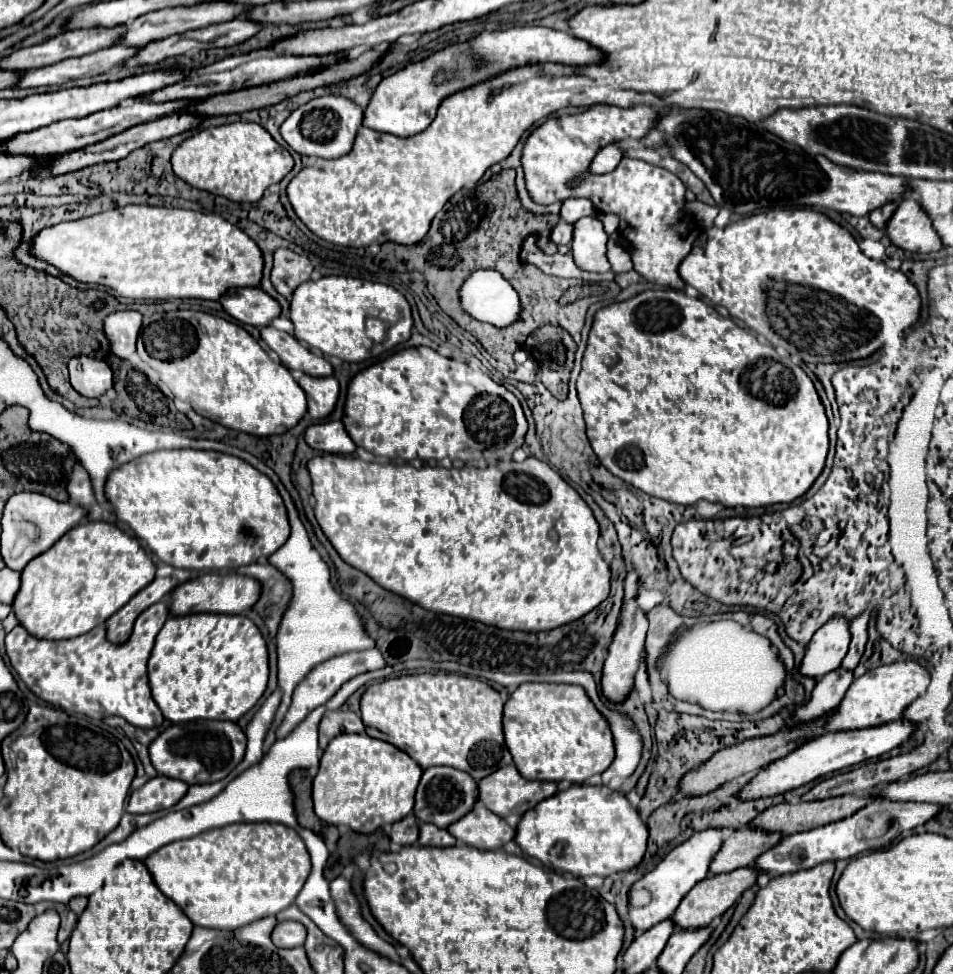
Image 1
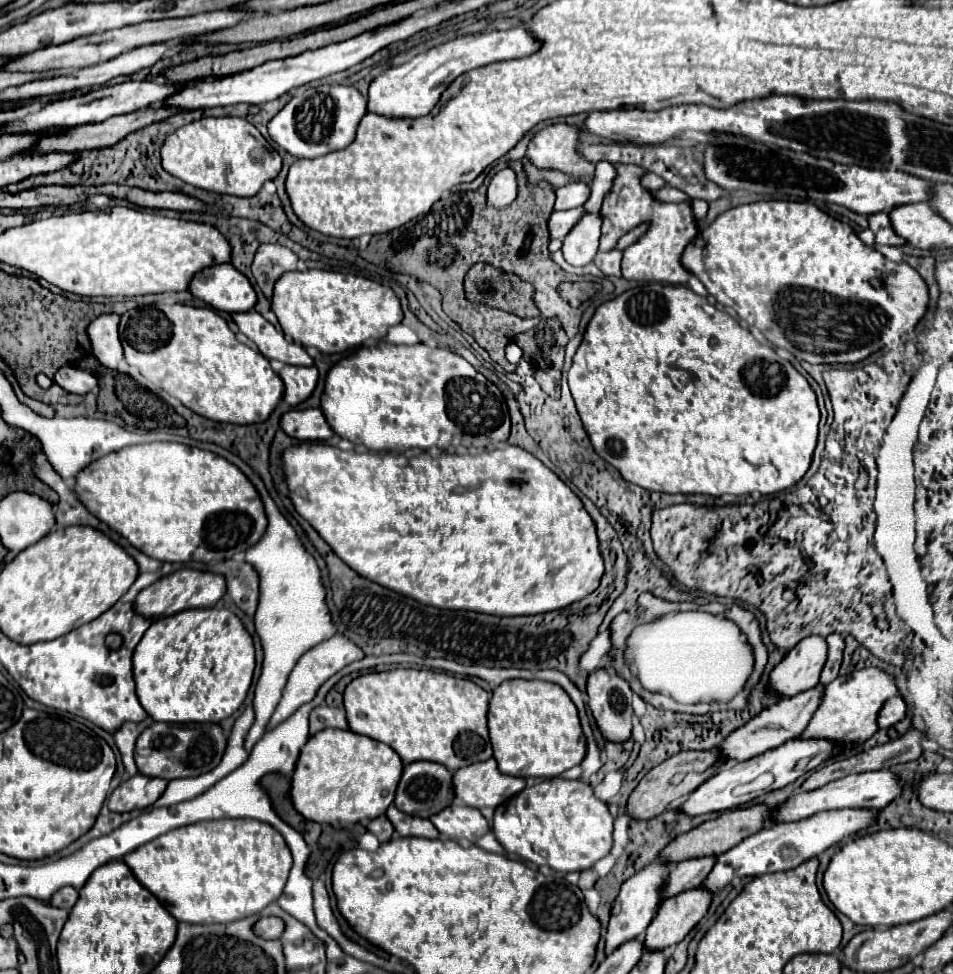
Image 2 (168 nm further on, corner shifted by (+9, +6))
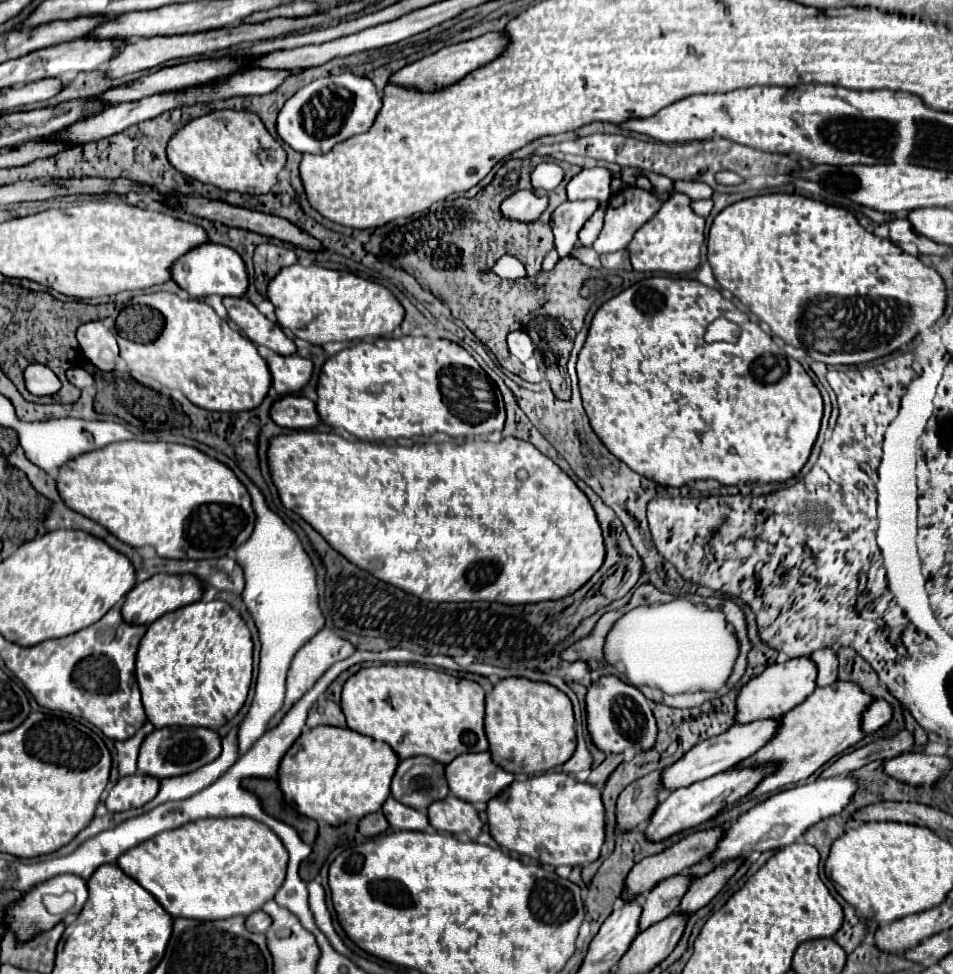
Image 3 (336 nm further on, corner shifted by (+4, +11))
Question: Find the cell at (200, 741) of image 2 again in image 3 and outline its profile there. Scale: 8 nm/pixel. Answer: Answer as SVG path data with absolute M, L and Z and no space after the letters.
M162 728L154 730L150 736L146 736L146 742L142 742L142 750L138 756L138 772L148 774L154 778L170 778L194 772L202 768L204 764L218 758L220 748L220 736L206 728Z

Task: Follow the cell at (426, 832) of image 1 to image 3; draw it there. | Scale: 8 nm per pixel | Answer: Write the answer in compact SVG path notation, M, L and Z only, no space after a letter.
M388 796L388 800L384 802L382 812L384 812L388 824L394 828L400 828L400 830L424 830L428 826L428 818L422 812L400 804L392 796Z

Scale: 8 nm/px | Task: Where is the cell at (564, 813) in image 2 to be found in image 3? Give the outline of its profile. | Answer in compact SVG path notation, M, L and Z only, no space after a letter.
M546 772L540 776L526 778L522 782L514 780L510 786L500 790L488 800L488 828L490 836L506 850L524 854L540 864L550 866L586 866L600 856L604 844L604 806L598 788L586 782L578 782L564 772Z

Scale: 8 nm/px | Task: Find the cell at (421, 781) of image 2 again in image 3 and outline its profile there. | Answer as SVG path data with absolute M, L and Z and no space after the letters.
M412 756L398 764L392 778L392 796L398 802L426 812L430 802L442 800L446 794L448 782L444 778L444 764L426 756Z

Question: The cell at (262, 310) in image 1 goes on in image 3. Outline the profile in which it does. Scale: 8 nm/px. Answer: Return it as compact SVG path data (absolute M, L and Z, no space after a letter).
M204 242L186 254L182 254L170 268L170 278L186 290L192 298L198 296L208 296L208 294L218 294L218 296L244 296L248 288L248 276L246 276L246 266L240 258L238 252L224 244L214 244L214 242Z

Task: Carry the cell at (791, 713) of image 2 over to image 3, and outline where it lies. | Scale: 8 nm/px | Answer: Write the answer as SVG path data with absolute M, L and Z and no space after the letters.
M762 720L762 722L754 722L754 724L746 724L746 726L732 726L730 730L726 730L720 736L714 736L710 740L704 740L700 744L696 744L690 752L686 752L678 762L674 762L672 766L668 766L662 776L660 776L660 784L664 792L670 790L678 790L678 788L686 788L698 780L706 780L714 774L720 774L728 768L732 768L734 764L742 762L742 758L748 758L750 754L754 754L756 750L760 750L774 734L774 730L778 728L776 720Z

